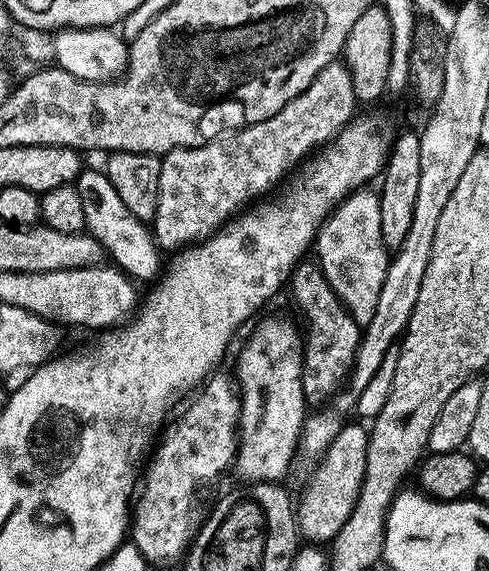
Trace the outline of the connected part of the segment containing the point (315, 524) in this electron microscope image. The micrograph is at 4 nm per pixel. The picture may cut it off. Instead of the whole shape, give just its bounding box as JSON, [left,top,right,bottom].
[297,421,369,543]

